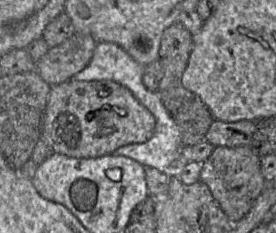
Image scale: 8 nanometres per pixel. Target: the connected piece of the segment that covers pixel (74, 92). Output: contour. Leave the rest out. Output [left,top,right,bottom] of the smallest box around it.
[41,79,156,158]

